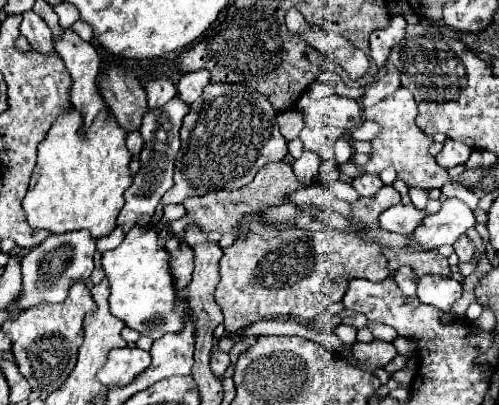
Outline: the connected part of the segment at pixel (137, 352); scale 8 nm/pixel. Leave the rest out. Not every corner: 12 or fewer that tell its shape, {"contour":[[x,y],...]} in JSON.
{"contour":[[116,348],[98,372],[104,386],[130,384],[150,366],[150,352]]}

